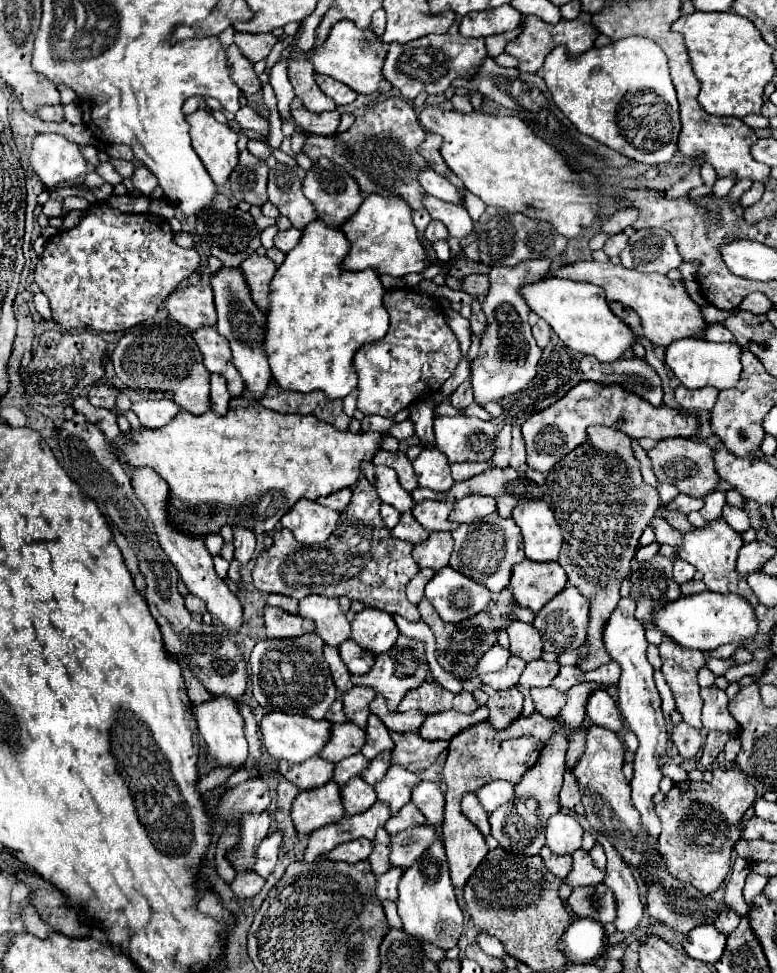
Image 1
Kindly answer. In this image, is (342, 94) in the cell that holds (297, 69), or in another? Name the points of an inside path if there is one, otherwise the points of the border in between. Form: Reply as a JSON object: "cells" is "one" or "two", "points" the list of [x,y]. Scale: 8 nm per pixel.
{"cells":"two","points":[[314,73],[317,86],[321,88],[322,93],[326,94],[326,97],[334,100],[336,105]]}

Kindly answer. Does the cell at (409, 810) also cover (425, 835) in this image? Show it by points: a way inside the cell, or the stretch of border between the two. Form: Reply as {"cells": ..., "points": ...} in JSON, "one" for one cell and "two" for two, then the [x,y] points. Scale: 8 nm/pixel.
{"cells":"two","points":[[390,836],[399,834],[399,832],[402,832],[403,830],[408,830],[409,828],[416,828],[417,826],[422,826],[426,823]]}

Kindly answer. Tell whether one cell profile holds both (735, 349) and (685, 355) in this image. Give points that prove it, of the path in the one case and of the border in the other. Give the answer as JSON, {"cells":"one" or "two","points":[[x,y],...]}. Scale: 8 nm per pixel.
{"cells":"one","points":[[717,354]]}

